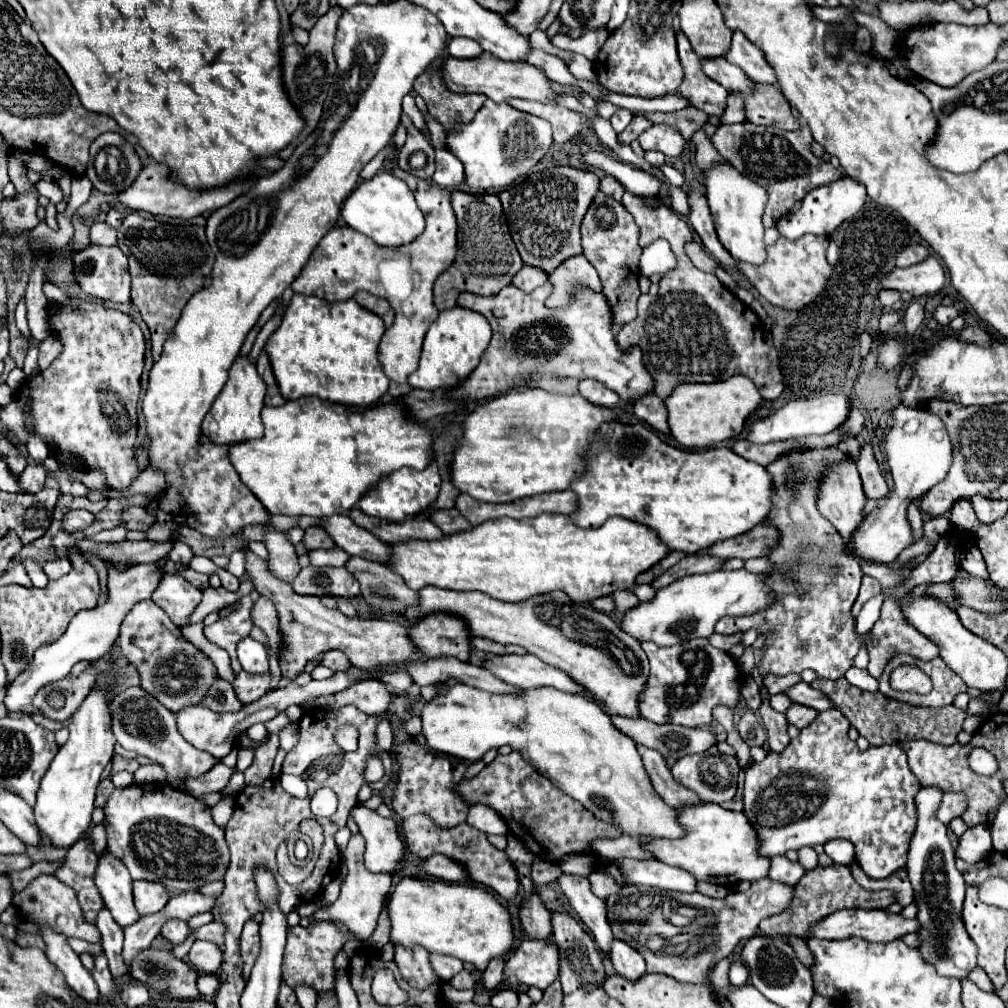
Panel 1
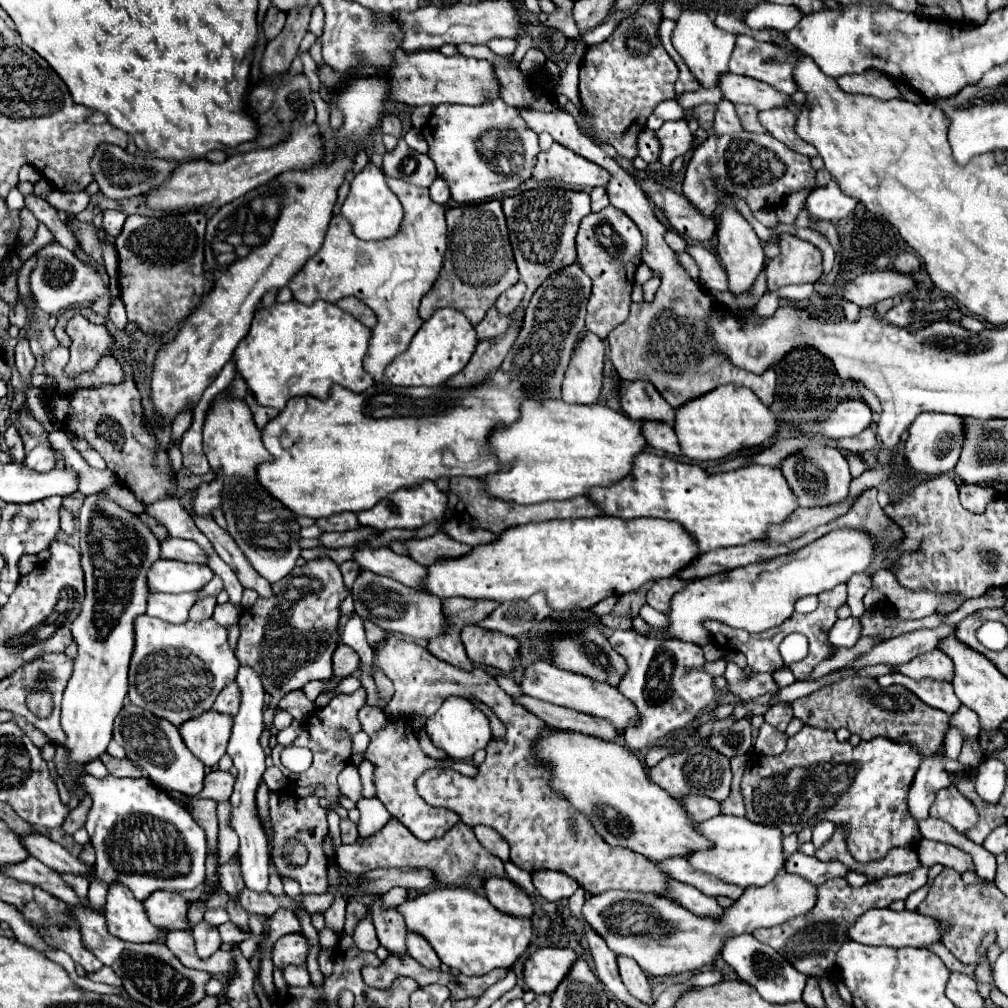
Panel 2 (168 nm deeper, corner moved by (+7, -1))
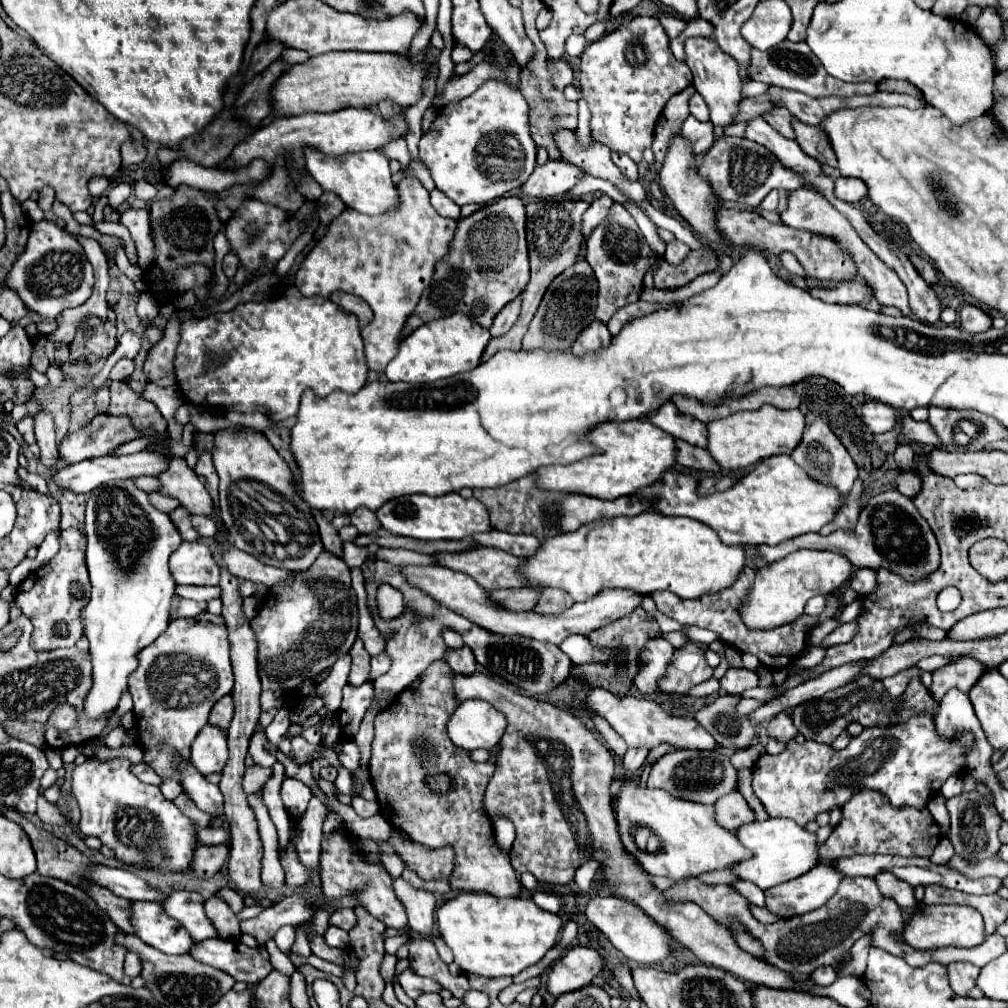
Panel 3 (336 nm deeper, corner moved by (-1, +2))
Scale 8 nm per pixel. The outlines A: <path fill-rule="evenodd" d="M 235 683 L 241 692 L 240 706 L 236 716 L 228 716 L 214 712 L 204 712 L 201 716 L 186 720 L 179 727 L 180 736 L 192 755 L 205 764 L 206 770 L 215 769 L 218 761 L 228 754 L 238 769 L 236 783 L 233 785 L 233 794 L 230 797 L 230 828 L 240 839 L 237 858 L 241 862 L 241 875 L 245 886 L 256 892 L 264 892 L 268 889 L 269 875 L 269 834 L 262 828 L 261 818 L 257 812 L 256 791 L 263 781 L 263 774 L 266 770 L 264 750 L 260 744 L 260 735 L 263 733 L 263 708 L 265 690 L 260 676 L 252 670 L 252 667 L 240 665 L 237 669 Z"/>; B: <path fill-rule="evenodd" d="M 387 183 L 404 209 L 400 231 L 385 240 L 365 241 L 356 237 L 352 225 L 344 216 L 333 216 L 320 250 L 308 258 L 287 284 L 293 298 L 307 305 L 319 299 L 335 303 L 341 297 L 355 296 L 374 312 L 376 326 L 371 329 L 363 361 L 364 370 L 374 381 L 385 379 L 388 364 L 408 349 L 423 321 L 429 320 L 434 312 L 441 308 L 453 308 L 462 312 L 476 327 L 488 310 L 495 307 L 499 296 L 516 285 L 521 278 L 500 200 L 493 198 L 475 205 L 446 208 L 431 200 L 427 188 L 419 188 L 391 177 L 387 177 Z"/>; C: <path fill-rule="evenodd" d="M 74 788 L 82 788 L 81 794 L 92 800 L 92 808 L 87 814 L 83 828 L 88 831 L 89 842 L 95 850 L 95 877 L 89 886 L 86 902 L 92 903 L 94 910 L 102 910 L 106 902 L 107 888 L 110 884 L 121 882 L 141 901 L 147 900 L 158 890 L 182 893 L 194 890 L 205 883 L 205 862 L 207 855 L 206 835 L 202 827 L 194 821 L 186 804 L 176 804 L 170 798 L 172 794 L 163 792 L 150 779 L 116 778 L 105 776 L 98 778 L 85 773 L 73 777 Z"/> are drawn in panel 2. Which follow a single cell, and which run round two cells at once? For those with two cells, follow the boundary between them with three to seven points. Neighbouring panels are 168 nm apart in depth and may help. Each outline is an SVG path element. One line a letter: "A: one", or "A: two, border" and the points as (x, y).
A: two, border (234, 717), (226, 744), (227, 753)
B: two, border (446, 208), (446, 249), (442, 264), (417, 308), (423, 320)
C: one

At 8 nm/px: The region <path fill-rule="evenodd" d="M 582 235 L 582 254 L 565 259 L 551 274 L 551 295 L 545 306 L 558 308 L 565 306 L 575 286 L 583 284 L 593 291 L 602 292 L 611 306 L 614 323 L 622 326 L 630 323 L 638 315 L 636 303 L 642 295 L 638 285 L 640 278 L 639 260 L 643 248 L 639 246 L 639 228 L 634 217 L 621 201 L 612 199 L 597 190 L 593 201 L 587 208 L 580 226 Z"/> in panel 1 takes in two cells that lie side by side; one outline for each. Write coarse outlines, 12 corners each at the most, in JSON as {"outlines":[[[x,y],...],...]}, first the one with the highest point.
{"outlines":[[[597,190],[580,226],[622,326],[638,315],[639,228]],[[582,254],[552,271],[545,306],[565,306],[578,284],[603,289],[595,267]]]}

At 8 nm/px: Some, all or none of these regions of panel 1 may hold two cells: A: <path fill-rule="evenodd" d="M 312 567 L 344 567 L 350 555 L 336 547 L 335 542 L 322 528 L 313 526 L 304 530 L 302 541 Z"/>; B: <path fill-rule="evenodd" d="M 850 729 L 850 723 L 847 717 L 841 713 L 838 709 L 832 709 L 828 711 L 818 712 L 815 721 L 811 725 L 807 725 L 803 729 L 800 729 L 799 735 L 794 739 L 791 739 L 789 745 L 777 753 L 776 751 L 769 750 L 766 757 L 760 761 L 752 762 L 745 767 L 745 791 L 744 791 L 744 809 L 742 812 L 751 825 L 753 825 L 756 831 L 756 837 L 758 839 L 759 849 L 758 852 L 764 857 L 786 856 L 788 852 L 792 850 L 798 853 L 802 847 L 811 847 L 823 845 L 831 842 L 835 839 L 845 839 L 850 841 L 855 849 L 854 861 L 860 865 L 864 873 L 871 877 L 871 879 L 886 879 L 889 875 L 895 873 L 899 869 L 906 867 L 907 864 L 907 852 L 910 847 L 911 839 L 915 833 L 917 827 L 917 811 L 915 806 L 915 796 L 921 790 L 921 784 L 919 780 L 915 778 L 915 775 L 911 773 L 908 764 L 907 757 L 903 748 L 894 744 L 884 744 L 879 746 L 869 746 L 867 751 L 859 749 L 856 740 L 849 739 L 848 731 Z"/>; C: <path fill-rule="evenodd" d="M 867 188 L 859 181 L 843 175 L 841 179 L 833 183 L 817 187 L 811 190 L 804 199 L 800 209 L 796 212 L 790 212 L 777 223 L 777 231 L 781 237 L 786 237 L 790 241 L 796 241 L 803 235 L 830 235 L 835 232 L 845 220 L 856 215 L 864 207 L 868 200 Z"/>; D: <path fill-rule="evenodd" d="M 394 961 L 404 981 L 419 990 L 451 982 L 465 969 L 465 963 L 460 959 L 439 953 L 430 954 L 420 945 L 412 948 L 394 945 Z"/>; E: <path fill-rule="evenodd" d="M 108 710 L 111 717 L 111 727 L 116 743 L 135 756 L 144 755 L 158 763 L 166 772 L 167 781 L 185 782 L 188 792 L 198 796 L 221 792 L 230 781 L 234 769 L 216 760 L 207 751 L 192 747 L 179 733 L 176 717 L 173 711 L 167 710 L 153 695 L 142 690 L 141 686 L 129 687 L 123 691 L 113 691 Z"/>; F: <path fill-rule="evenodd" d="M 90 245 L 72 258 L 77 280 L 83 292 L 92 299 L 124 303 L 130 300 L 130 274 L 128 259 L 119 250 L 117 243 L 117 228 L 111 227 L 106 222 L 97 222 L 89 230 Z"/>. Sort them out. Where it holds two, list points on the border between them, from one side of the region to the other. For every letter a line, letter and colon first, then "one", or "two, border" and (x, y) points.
A: two, border (335, 546), (331, 548), (312, 548), (306, 551)
B: one
C: one
D: two, border (430, 954), (429, 962), (442, 981)
E: two, border (217, 761), (204, 773), (182, 780)
F: two, border (90, 244), (114, 244), (117, 246)

